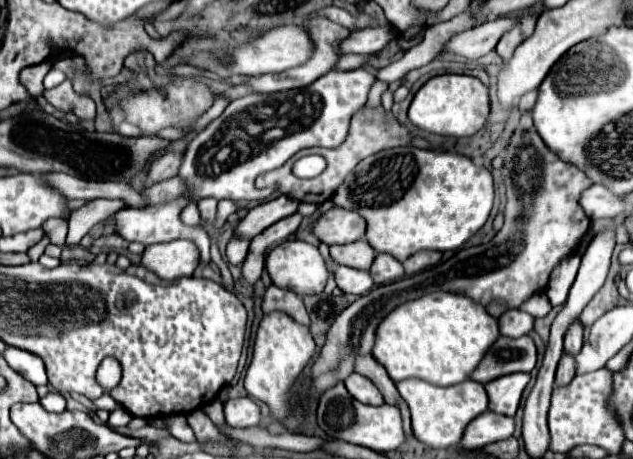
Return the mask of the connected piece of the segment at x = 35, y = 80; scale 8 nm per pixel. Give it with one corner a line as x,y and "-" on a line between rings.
43,61
41,65
31,65
25,67
19,75
19,81
25,89
45,89
43,87
43,77
47,75
47,71
53,67
51,61

